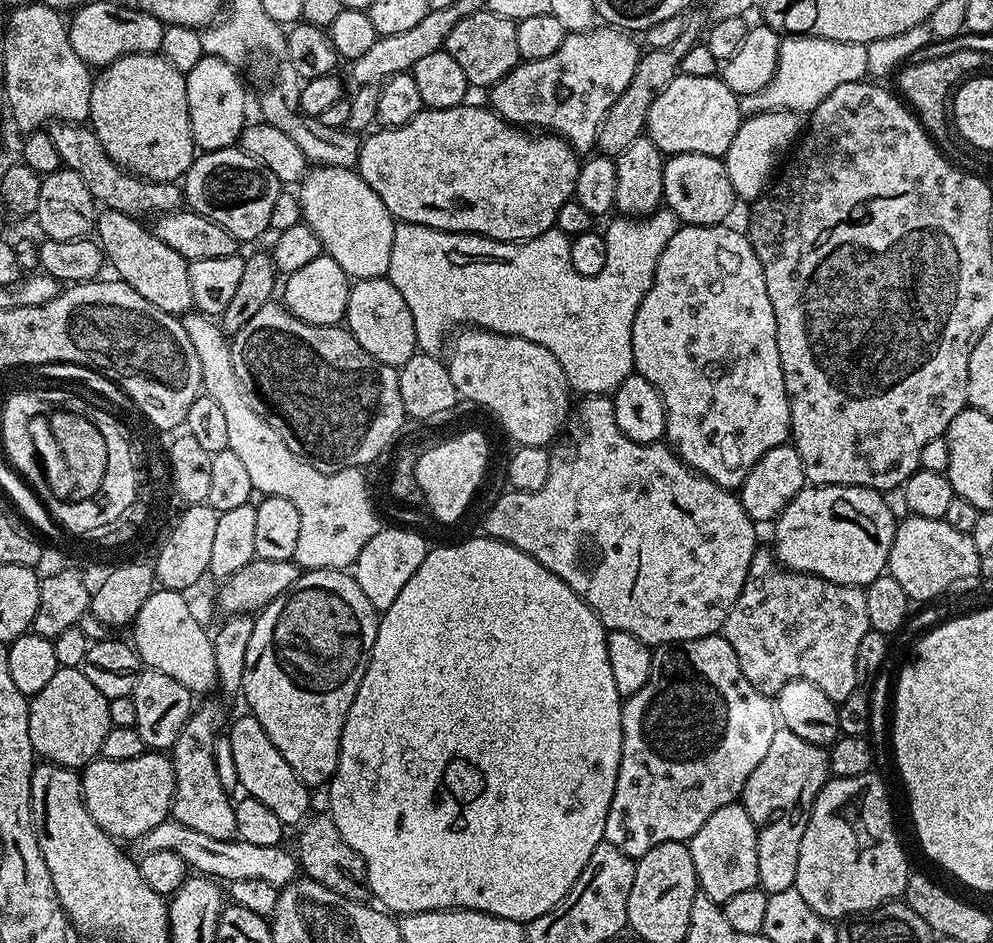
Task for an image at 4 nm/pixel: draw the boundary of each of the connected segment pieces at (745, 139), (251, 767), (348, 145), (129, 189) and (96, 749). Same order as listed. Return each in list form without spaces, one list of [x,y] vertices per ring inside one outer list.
[[[760,112],[757,116],[741,119],[738,134],[734,134],[730,150],[722,157],[730,174],[730,186],[741,201],[751,202],[763,194],[773,179],[778,165],[789,155],[801,132],[801,117],[794,112]]]
[[[243,714],[232,724],[232,729],[226,732],[230,742],[230,751],[234,754],[234,766],[238,769],[238,785],[243,791],[254,797],[262,806],[266,806],[277,816],[285,826],[299,826],[309,819],[308,807],[312,800],[308,785],[304,784],[290,770],[286,758],[278,754],[278,746],[270,742],[266,730],[262,730],[262,722],[258,722],[250,714]]]
[[[284,70],[281,76],[274,77],[272,85],[260,96],[260,112],[264,115],[261,116],[263,123],[282,130],[282,134],[288,135],[310,162],[315,162],[320,166],[338,166],[339,168],[359,165],[361,137],[355,132],[327,128],[322,126],[319,118],[301,114],[298,111],[299,94],[300,84],[291,71]]]
[[[52,122],[47,125],[46,130],[50,138],[54,138],[61,165],[74,170],[74,174],[78,174],[78,178],[86,182],[86,190],[90,190],[97,205],[137,218],[152,218],[157,214],[175,212],[181,207],[182,188],[179,183],[145,180],[143,176],[129,172],[127,168],[121,168],[109,158],[106,150],[102,150],[91,127],[83,123]]]
[[[59,668],[54,678],[50,678],[50,682],[46,682],[46,686],[42,686],[42,690],[38,690],[38,694],[28,702],[30,742],[37,757],[49,764],[61,764],[64,768],[83,770],[91,760],[100,756],[102,742],[106,742],[106,734],[112,728],[108,702],[108,697],[102,694],[102,690],[98,690],[98,686],[94,686],[94,682],[90,682],[90,678],[86,678],[80,668]]]

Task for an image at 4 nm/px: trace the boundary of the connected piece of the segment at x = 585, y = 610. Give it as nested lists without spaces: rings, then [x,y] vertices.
[[[477,534],[473,540],[464,540],[461,544],[448,544],[445,548],[433,547],[426,554],[422,566],[414,570],[414,578],[402,586],[402,591],[398,593],[398,598],[394,598],[394,606],[390,606],[379,617],[376,625],[376,637],[372,653],[366,666],[366,674],[358,686],[358,694],[354,694],[354,702],[346,714],[346,722],[342,730],[342,742],[340,743],[340,757],[338,766],[333,774],[330,783],[327,785],[328,804],[332,807],[330,819],[338,826],[338,834],[354,846],[354,850],[364,860],[366,874],[368,875],[368,891],[373,897],[377,896],[389,913],[407,914],[409,912],[429,912],[430,910],[446,910],[447,908],[469,908],[475,912],[485,912],[498,918],[507,920],[518,920],[527,922],[534,918],[542,918],[578,882],[578,874],[590,862],[590,854],[594,854],[594,846],[605,843],[604,831],[606,830],[606,814],[610,810],[610,802],[614,798],[614,786],[618,782],[618,766],[622,758],[622,697],[618,694],[618,686],[614,686],[614,673],[610,670],[610,654],[606,654],[606,642],[608,632],[604,623],[596,617],[594,610],[558,574],[546,570],[542,562],[530,558],[522,550],[510,546],[504,540],[494,540],[490,536]]]

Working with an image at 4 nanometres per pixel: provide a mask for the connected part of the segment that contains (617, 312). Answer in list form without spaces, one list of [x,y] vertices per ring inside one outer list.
[[[667,206],[651,212],[649,216],[616,219],[620,220],[614,221],[609,226],[608,232],[606,231],[608,257],[602,274],[597,276],[583,276],[578,274],[578,270],[574,270],[574,262],[570,262],[571,239],[555,226],[542,234],[538,234],[533,240],[509,242],[507,240],[491,240],[485,236],[473,236],[467,232],[443,232],[437,228],[427,228],[421,224],[397,223],[394,230],[394,242],[390,246],[390,254],[386,258],[386,264],[388,264],[386,278],[394,286],[394,290],[398,290],[398,294],[402,294],[406,306],[410,306],[410,314],[414,317],[417,349],[436,354],[441,351],[439,348],[443,346],[444,339],[446,339],[446,344],[450,334],[455,333],[461,326],[483,328],[485,332],[496,332],[500,336],[526,338],[538,346],[546,346],[546,350],[550,350],[550,354],[554,354],[554,358],[558,358],[558,362],[568,379],[569,389],[573,393],[580,392],[576,394],[583,394],[584,396],[602,396],[615,393],[616,387],[626,377],[633,375],[634,372],[632,367],[634,362],[634,350],[632,349],[634,314],[638,314],[638,306],[642,306],[642,298],[646,298],[646,290],[650,290],[650,286],[654,282],[654,270],[658,266],[658,258],[662,258],[662,250],[666,250],[666,242],[670,238],[674,238],[674,234],[682,227],[681,221],[676,219],[674,213]]]

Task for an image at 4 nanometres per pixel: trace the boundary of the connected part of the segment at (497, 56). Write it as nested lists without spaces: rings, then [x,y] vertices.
[[[481,10],[462,18],[445,38],[442,48],[450,54],[450,58],[454,58],[454,62],[458,62],[458,66],[462,66],[462,74],[466,74],[473,89],[490,90],[521,63],[516,25],[515,20],[507,20],[493,12]]]

